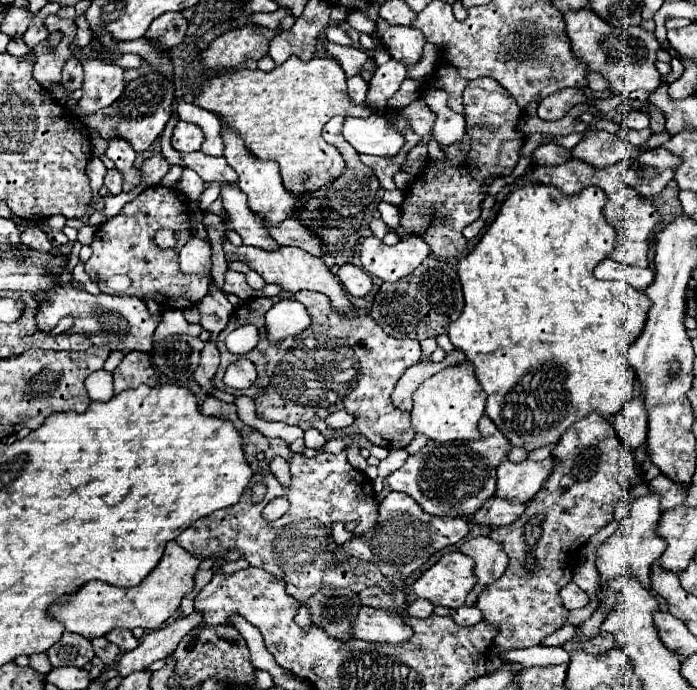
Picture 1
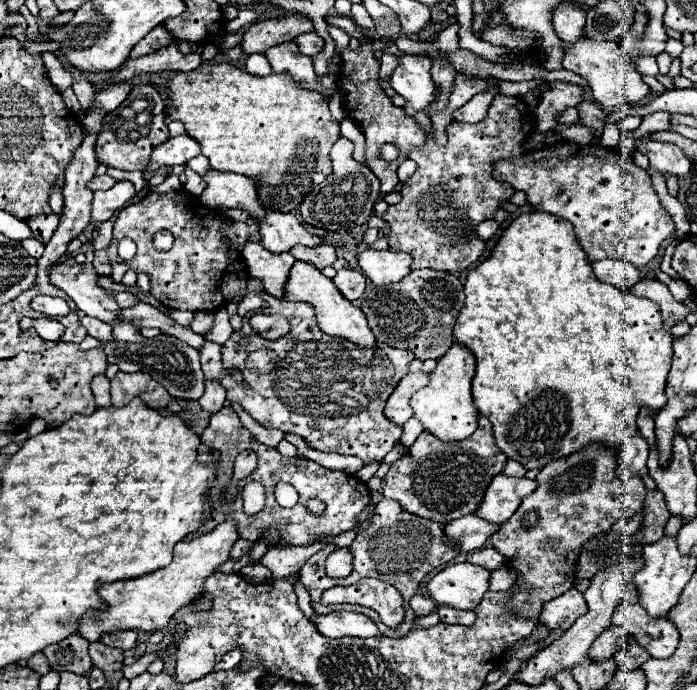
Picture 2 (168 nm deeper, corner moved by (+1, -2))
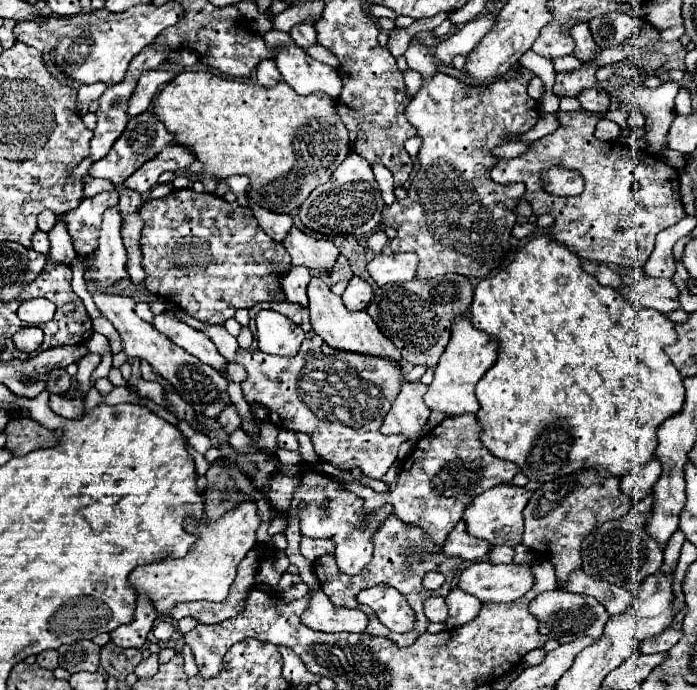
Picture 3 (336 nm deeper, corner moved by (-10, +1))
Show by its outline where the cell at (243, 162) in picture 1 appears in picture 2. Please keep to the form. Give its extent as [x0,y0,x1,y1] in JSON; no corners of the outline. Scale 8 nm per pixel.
[259,212,321,252]

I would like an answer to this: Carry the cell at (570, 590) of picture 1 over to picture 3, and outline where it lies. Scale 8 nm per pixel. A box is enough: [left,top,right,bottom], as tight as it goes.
[530,589,608,643]

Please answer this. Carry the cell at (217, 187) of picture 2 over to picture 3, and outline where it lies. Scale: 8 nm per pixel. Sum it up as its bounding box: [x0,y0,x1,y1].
[248,197,292,241]

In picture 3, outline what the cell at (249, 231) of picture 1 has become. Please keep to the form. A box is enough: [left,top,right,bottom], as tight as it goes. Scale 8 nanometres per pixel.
[276,267,310,305]

